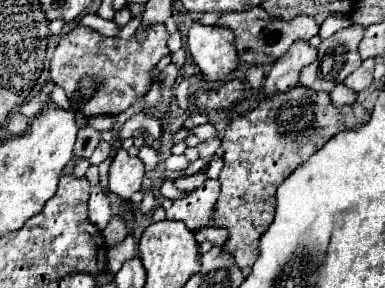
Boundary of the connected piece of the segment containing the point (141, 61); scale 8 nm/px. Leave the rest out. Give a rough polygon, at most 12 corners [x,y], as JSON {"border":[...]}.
{"border":[[164,23],[146,39],[104,37],[76,25],[50,61],[50,79],[78,93],[88,117],[120,115],[150,89],[168,55]]}

